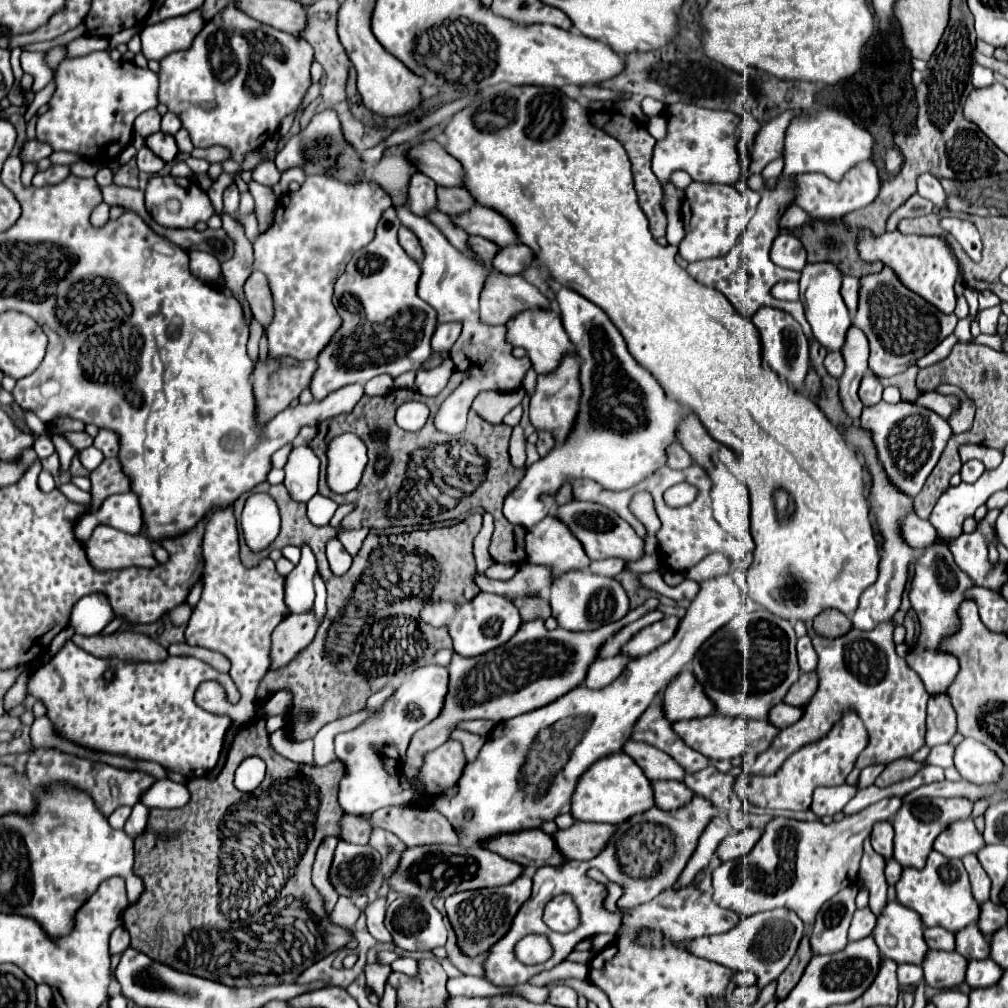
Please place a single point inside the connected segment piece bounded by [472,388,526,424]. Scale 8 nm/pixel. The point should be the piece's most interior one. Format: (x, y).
(492, 406)

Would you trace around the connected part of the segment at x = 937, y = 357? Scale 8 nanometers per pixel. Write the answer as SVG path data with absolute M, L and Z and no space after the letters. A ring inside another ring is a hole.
M950 334L940 346L936 346L932 352L928 352L924 358L920 358L920 360L918 360L918 366L924 368L924 366L930 366L930 364L934 364L934 362L944 360L944 358L950 354L950 350L954 348L956 342L958 342L958 338L956 338L954 334Z

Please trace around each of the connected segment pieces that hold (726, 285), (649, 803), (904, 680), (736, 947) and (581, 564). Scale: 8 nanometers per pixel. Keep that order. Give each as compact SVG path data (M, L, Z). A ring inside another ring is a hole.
M780 176L778 184L774 188L762 192L762 200L758 204L758 210L756 210L754 218L750 220L748 228L742 232L738 244L726 256L692 262L692 264L688 264L686 270L698 282L720 290L744 318L752 318L752 314L762 306L780 308L780 310L792 314L794 320L802 326L804 334L808 338L812 338L810 324L804 318L804 306L802 304L792 304L792 302L786 302L786 300L778 300L770 294L772 286L778 284L778 280L800 280L800 272L790 272L786 268L780 268L768 256L774 238L780 234L780 212L784 212L784 208L788 208L788 204L794 204L794 200L796 200L794 178L796 176Z
M624 752L610 754L596 764L590 766L588 772L582 774L578 780L576 792L572 796L572 816L582 822L610 822L610 824L622 824L628 818L642 814L656 806L654 792L652 792L652 780L644 776L644 770Z
M886 620L870 632L852 628L846 636L834 640L820 638L812 630L812 622L806 622L806 626L820 658L818 692L806 704L804 716L796 724L780 730L770 748L756 758L754 774L776 774L794 752L824 738L848 710L860 716L868 732L868 746L860 752L854 768L862 770L872 764L888 764L896 758L912 756L918 752L926 744L926 702L930 694L926 692L924 684L920 684L920 676L916 676L916 672L908 668L906 660L898 658L894 650L894 620Z
M768 910L760 912L748 918L742 918L740 924L726 934L716 936L702 936L694 940L684 940L682 948L694 956L724 964L724 966L736 966L736 970L742 972L756 972L758 986L766 986L768 982L776 980L784 968L790 964L802 936L806 934L806 924L796 916L792 910Z
M548 514L542 522L528 530L526 552L530 562L550 566L554 576L568 570L582 570L590 564L580 540L568 532L568 526L558 520L556 514Z

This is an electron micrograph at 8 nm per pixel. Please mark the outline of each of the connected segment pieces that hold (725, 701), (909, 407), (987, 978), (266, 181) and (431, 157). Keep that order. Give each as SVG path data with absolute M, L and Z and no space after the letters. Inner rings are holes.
M768 610L750 612L750 620L742 626L732 624L732 630L718 630L714 632L702 648L696 652L692 660L694 676L704 686L704 692L714 702L716 712L724 716L742 716L750 720L768 720L768 712L772 706L784 702L788 688L800 678L800 666L796 660L796 632L788 620L774 616Z
M882 400L872 408L866 406L862 410L860 424L862 428L868 428L872 432L878 456L890 480L910 496L916 496L922 490L926 478L930 476L932 468L936 466L940 454L954 434L952 426L942 416L936 416L936 412L932 412L930 408L904 400L898 404L888 404Z
M970 960L966 970L966 982L972 988L988 988L1000 980L1004 970L994 960Z
M268 160L268 162L262 162L262 164L254 170L252 178L254 178L256 182L264 184L264 186L274 186L274 184L280 180L280 170L276 168L276 164L274 164L272 160Z
M434 140L414 146L410 150L410 160L414 160L418 170L430 176L438 186L444 188L466 186L462 164Z

